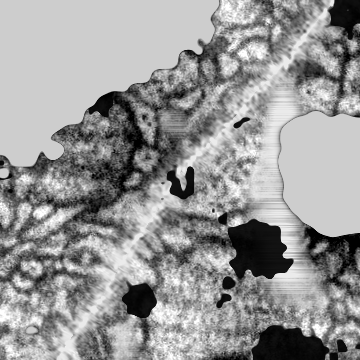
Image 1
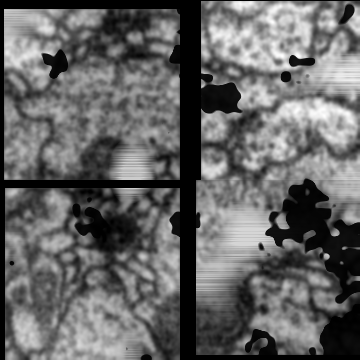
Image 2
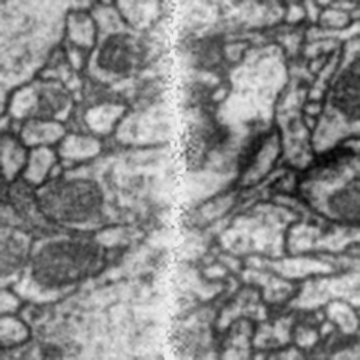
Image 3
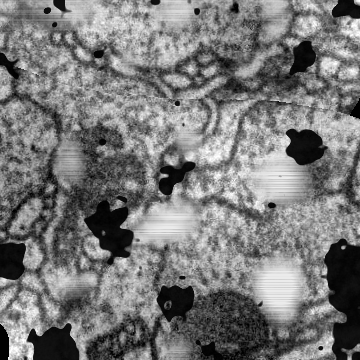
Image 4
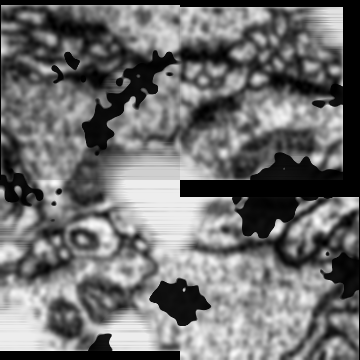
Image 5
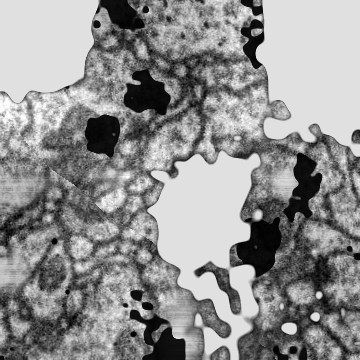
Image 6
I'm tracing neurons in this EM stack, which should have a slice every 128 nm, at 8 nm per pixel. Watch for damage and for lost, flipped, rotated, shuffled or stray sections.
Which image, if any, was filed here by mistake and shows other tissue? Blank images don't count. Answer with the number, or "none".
3

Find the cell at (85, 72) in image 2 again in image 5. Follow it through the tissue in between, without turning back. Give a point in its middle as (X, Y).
(79, 138)

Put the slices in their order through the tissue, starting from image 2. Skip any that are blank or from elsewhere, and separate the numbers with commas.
2, 6, 4, 5, 1

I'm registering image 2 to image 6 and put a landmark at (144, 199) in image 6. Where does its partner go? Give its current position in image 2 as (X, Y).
(163, 220)

